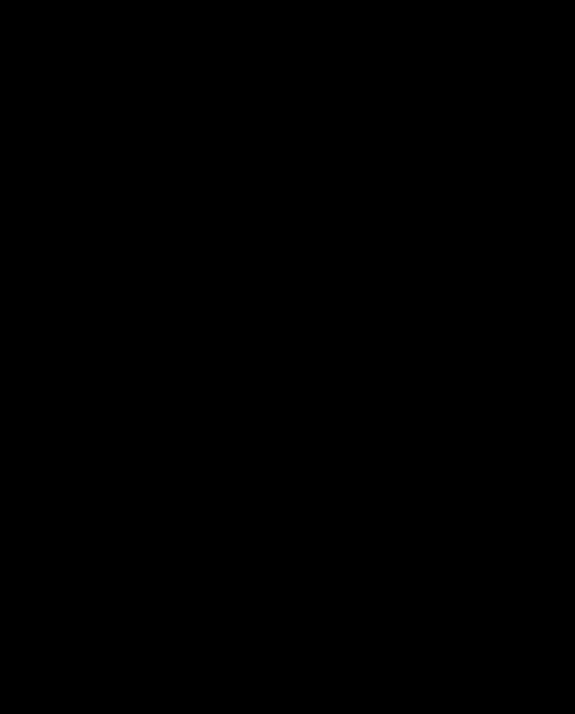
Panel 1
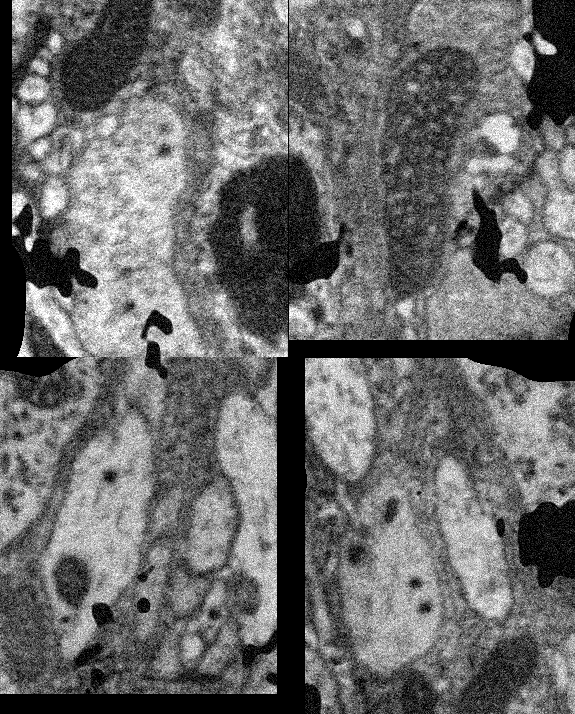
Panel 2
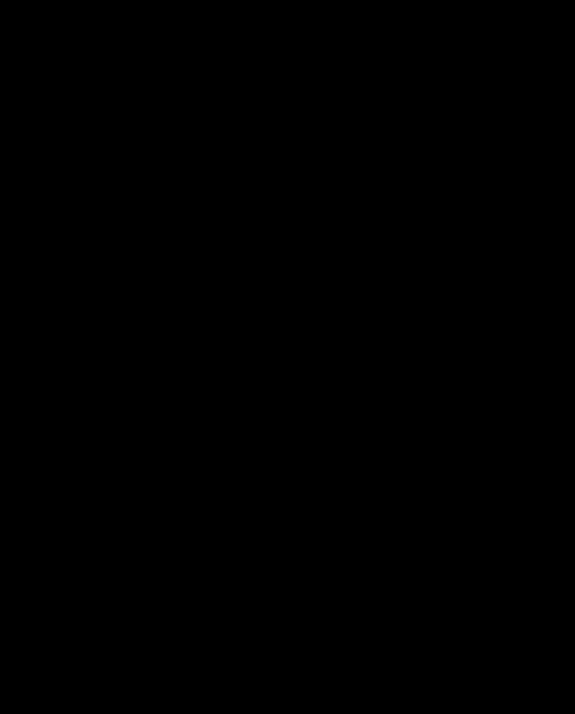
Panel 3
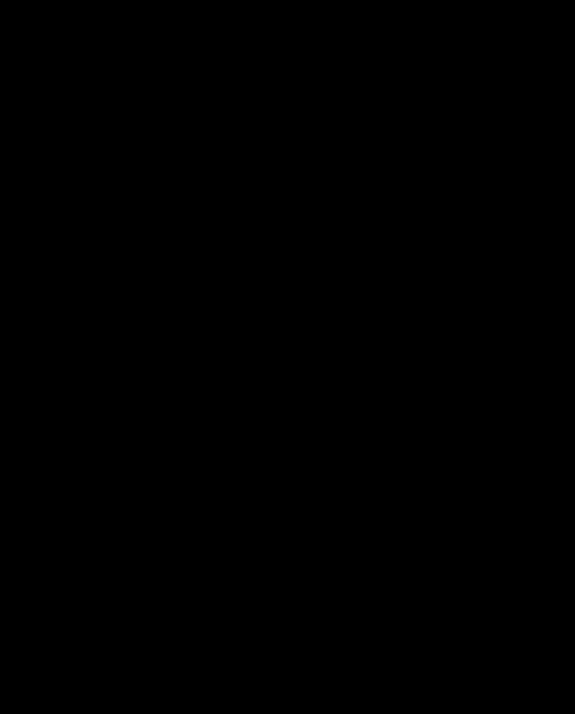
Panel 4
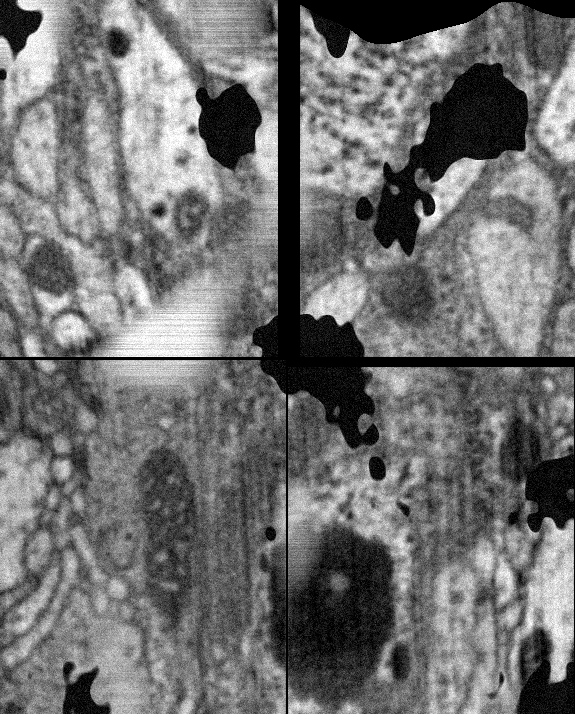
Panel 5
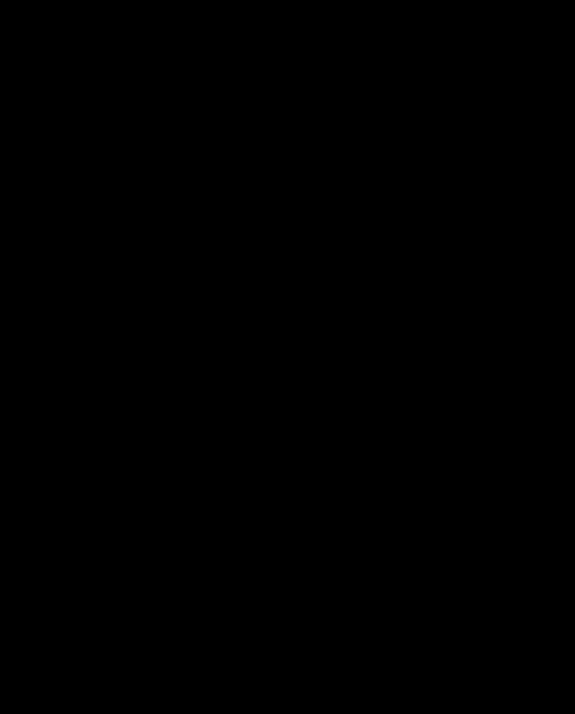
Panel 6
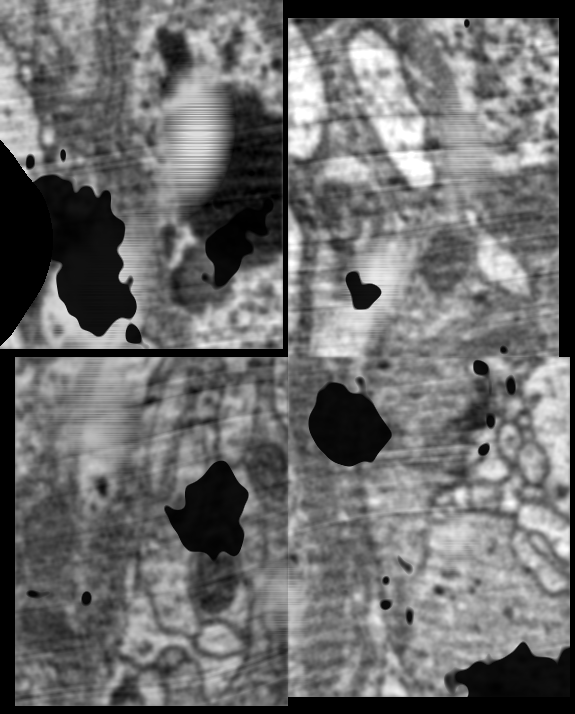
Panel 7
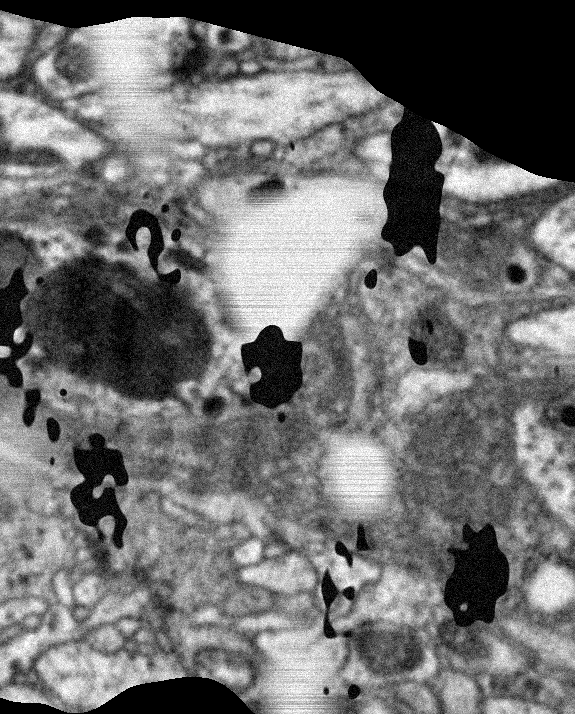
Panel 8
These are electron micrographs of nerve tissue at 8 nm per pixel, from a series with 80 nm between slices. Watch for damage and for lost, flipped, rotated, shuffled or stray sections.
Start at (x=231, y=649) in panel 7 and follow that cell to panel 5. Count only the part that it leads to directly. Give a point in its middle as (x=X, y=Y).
(x=72, y=333)

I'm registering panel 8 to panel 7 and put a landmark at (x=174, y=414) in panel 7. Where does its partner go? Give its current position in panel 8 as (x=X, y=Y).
(x=532, y=647)

